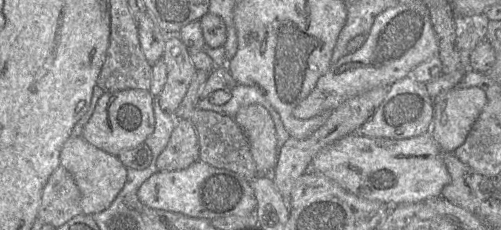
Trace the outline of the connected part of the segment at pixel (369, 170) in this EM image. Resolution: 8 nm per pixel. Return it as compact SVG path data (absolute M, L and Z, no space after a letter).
M429 132L407 139L370 138L353 133L320 150L309 169L325 175L348 192L364 199L389 205L415 203L440 197L442 189L450 182L450 174L442 158L443 152Z

